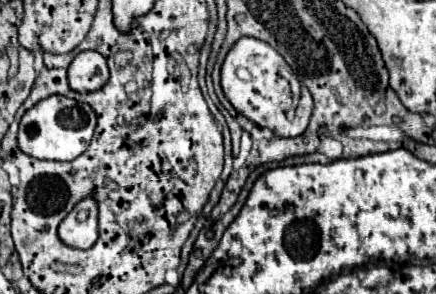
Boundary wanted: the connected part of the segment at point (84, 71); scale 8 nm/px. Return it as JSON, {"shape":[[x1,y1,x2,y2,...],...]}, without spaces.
{"shape":[[82,51,68,67,68,83,72,91,90,93,104,87,108,81,106,59,96,51]]}

